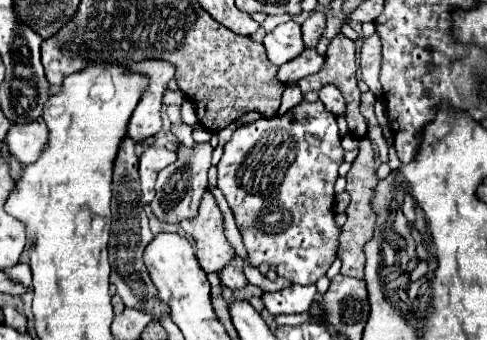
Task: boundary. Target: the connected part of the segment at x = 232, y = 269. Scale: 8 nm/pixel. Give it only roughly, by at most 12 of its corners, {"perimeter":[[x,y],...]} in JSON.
{"perimeter":[[236,256],[218,272],[228,288],[246,286],[244,258]]}

